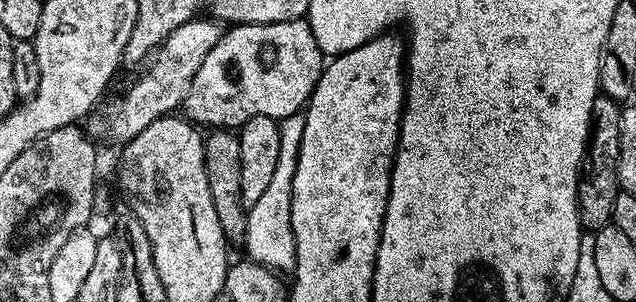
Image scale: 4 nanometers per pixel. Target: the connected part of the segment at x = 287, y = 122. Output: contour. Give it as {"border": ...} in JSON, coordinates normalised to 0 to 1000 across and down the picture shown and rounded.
{"border":[[[478,374],[459,377],[440,394],[439,414],[439,533],[432,540],[432,570],[426,583],[421,619],[414,649],[401,662],[401,675],[390,685],[385,725],[388,768],[382,825],[387,828],[390,864],[404,868],[410,881],[421,881],[437,901],[459,901],[467,881],[464,848],[464,781],[458,755],[458,623],[467,553],[467,507],[470,477],[476,464]]]}

